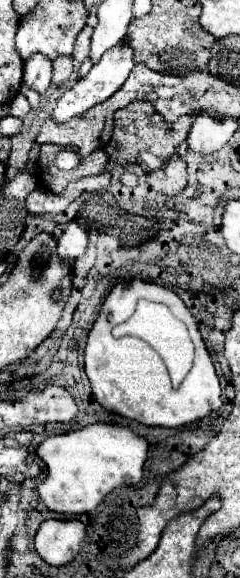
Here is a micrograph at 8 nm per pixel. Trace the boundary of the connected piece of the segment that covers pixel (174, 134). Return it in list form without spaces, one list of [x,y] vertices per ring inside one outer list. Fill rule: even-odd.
[[[131,102],[129,106],[125,106],[123,110],[115,112],[115,126],[113,126],[113,136],[109,146],[105,148],[105,154],[109,158],[111,164],[119,164],[123,168],[139,164],[139,154],[143,150],[157,154],[159,160],[169,160],[173,156],[179,156],[179,146],[183,144],[183,140],[187,138],[187,132],[193,124],[193,116],[181,116],[177,122],[167,124],[149,102]]]

